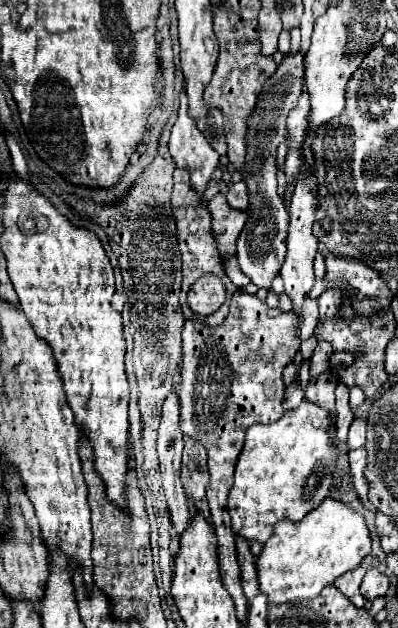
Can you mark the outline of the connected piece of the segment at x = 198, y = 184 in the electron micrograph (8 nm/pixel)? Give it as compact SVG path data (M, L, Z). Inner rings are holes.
M181 93L179 117L171 129L169 151L175 161L175 167L189 171L191 187L201 197L201 205L205 205L207 201L203 201L203 193L213 177L215 167L219 165L219 155L211 149L211 145L205 141L205 135L197 129L195 121L189 117L185 93Z

